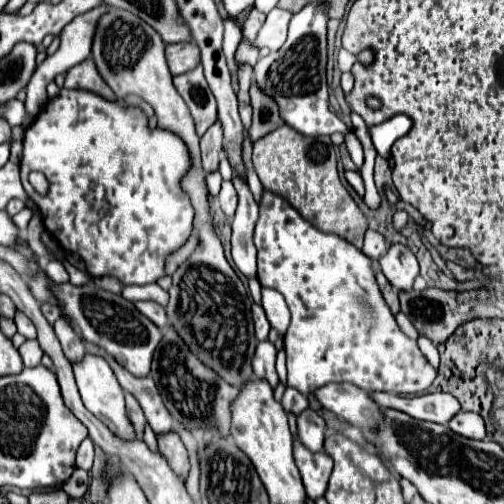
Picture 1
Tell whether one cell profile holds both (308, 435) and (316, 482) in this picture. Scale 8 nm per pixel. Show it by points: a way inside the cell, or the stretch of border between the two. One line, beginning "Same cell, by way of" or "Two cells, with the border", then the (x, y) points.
Two cells, with the border (295, 439), (298, 440), (299, 443), (302, 443), (303, 447), (306, 447), (309, 451), (318, 453), (324, 450)

